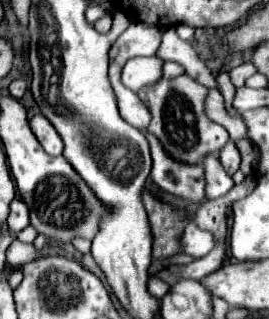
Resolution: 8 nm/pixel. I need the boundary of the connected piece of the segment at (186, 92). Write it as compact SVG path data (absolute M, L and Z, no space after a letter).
M187 74L173 78L173 80L163 78L155 86L141 90L139 96L149 106L151 116L153 116L151 124L149 124L149 132L161 140L167 154L173 156L175 160L181 160L187 164L201 164L203 156L207 156L211 152L219 154L219 150L229 140L227 130L223 126L211 122L205 116L203 102L207 96L207 88L201 86L199 82L195 82L193 78L189 78Z

